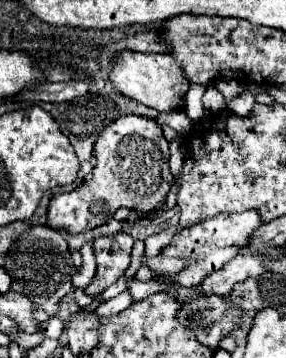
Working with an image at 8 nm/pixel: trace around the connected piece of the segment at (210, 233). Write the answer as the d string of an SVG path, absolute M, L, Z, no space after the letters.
M243 211L243 213L231 213L231 215L219 215L219 217L211 217L207 221L195 223L191 227L179 229L175 233L175 237L171 239L169 245L165 245L161 249L161 255L165 257L187 257L187 261L191 261L191 265L187 265L187 269L183 269L183 273L175 273L175 277L153 277L149 281L139 281L135 277L127 279L127 291L131 293L133 303L135 301L143 301L155 293L167 291L173 285L179 287L191 287L197 285L199 281L203 281L209 273L213 273L215 269L221 269L221 265L225 265L231 257L235 257L239 251L243 251L247 247L247 239L249 235L261 225L261 217L257 211Z

